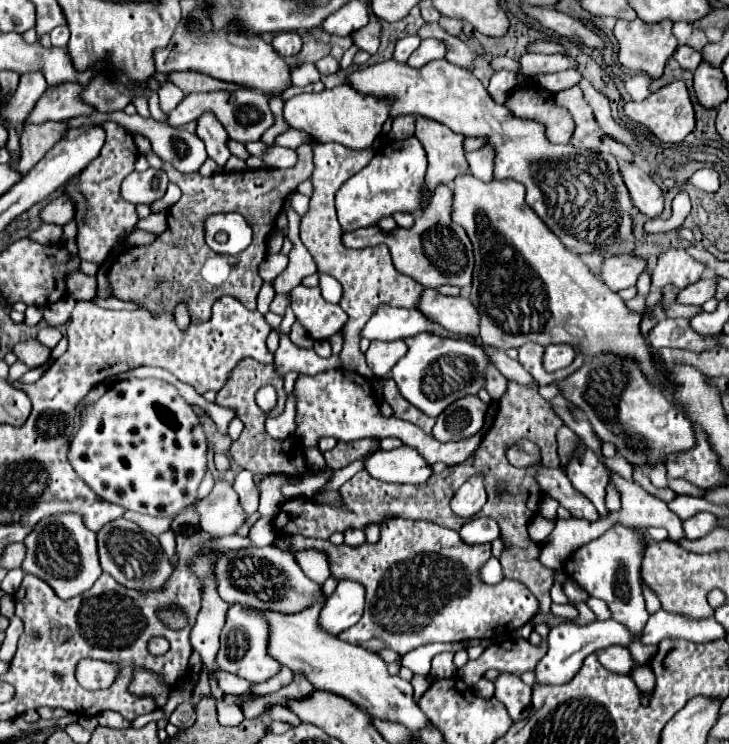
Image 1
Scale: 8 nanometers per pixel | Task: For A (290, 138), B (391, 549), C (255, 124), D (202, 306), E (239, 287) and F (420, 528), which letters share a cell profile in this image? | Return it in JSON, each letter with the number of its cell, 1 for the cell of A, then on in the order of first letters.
{"A":1,"B":2,"C":3,"D":4,"E":4,"F":2}

